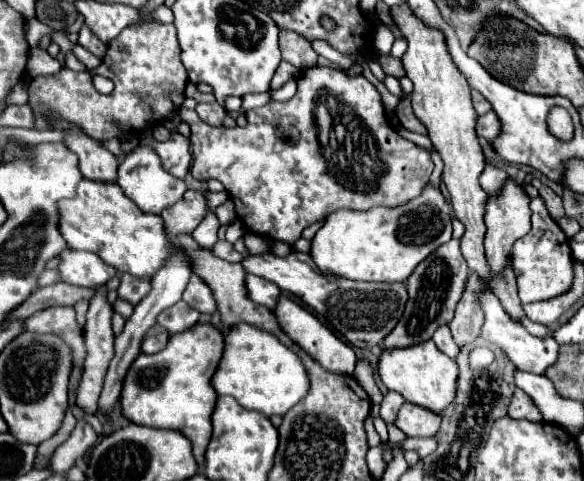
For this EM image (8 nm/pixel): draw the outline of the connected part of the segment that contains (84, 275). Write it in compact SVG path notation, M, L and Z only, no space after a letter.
M64 249L58 253L60 265L60 281L72 283L76 287L96 289L96 285L104 285L108 279L116 275L116 269L106 265L98 255L92 251L74 251Z

